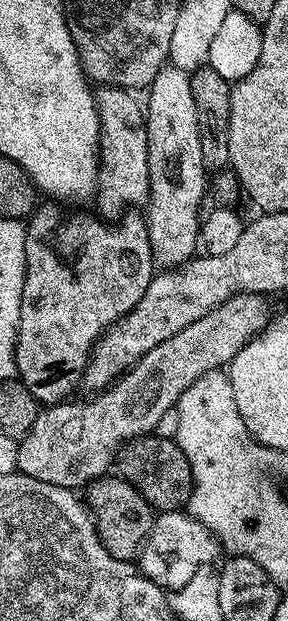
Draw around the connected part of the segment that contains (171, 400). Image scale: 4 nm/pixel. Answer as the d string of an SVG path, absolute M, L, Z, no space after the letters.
M237 295L224 301L216 309L212 309L200 321L192 321L180 333L168 337L156 349L144 353L134 362L134 366L120 379L115 379L109 387L91 394L91 399L83 403L63 401L53 405L46 405L39 410L36 421L32 421L32 429L23 439L17 440L18 465L17 470L28 477L36 477L36 481L48 481L48 485L60 485L71 489L85 488L96 479L101 479L106 471L115 466L116 456L123 443L137 439L159 430L162 418L173 412L178 405L178 399L188 389L188 385L196 382L201 375L209 371L225 368L248 345L258 338L258 334L268 326L268 311L265 298L257 295Z

